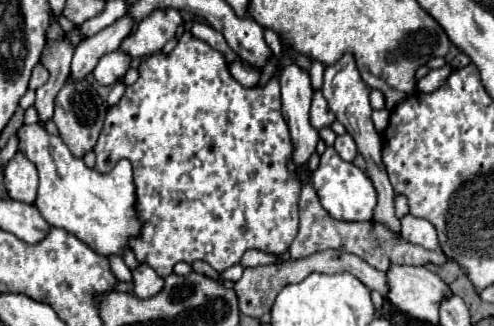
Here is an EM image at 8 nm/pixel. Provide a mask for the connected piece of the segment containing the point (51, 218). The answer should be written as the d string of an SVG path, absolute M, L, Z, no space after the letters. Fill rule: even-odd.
M22 124L16 130L18 152L36 164L40 174L36 208L42 218L56 228L64 228L102 256L122 254L130 236L136 236L140 222L134 214L134 180L128 160L120 160L108 174L86 168L82 158L74 158L60 136L52 136L42 124Z

